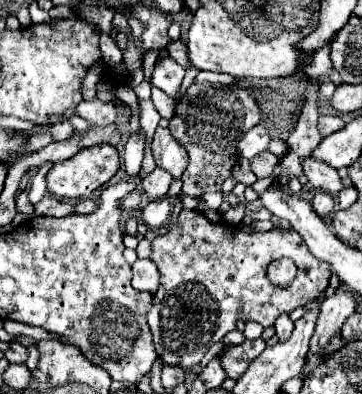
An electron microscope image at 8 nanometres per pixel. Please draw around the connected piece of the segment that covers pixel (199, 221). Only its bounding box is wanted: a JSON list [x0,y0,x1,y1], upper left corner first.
[147,210,331,370]

